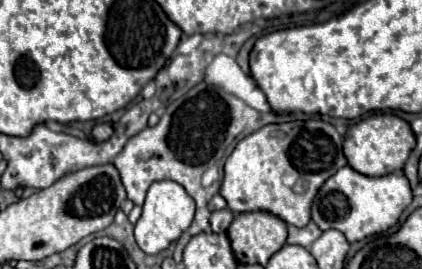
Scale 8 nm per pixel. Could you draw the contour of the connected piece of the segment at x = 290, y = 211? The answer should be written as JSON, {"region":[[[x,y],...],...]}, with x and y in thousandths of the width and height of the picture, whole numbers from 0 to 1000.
{"region":[[[763,442],[645,457],[583,502],[531,606],[521,725],[555,792],[635,784],[682,836],[725,844],[739,747],[763,680],[820,613],[810,569],[815,509]]]}

